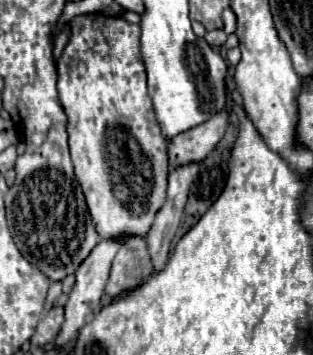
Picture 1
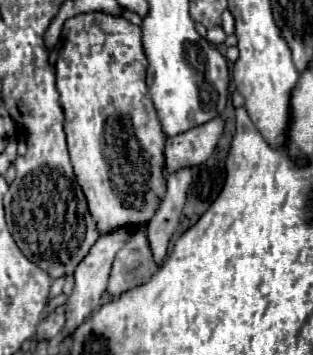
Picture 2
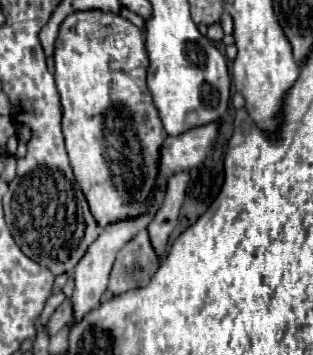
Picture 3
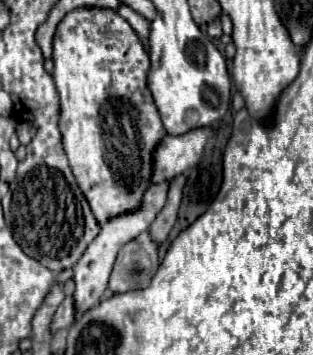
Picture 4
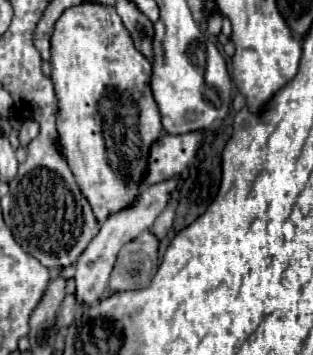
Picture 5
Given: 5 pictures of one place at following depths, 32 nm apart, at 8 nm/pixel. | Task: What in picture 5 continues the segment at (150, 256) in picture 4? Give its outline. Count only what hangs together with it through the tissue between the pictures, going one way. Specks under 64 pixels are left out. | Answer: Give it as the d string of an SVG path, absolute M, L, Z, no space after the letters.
M146 230L136 240L128 242L116 260L110 276L110 290L124 292L146 288L158 270L158 240Z

